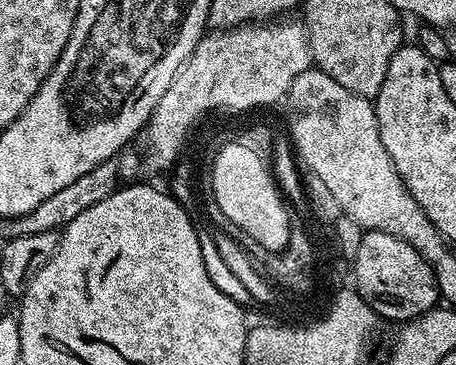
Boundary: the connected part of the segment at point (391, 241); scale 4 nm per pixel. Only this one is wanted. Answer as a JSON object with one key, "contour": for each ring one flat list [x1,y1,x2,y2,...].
{"contour":[[364,231,354,258,354,287,375,311,376,317,406,322,425,315,440,303,439,283,431,263,409,242,384,232]]}

